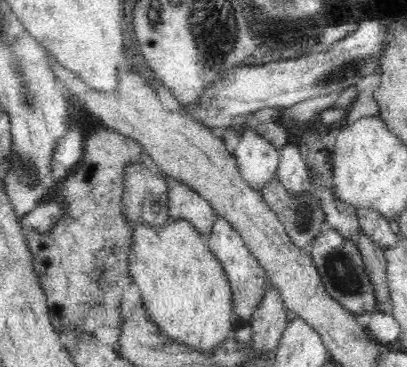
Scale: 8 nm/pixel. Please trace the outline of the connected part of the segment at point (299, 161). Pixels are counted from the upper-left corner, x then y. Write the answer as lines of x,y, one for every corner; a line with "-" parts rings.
287,143
280,149
277,173
282,186
295,197
312,191
308,168
301,157
300,147

